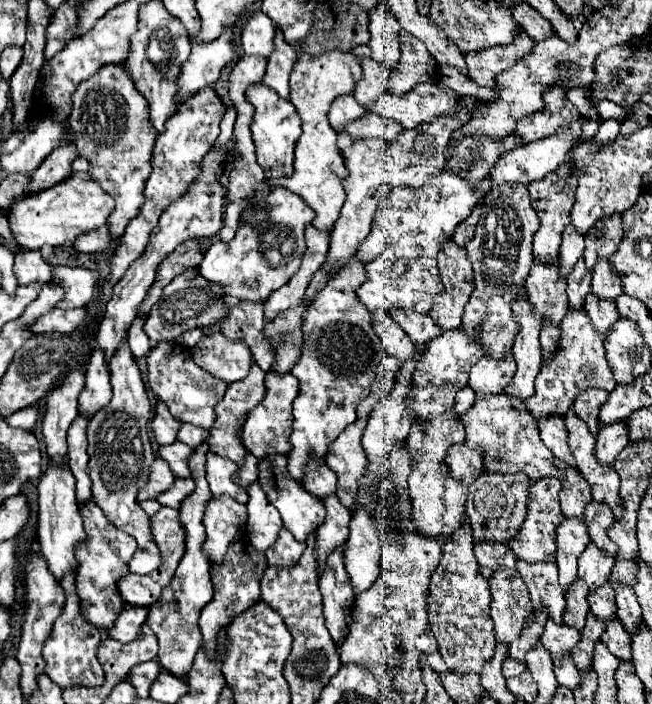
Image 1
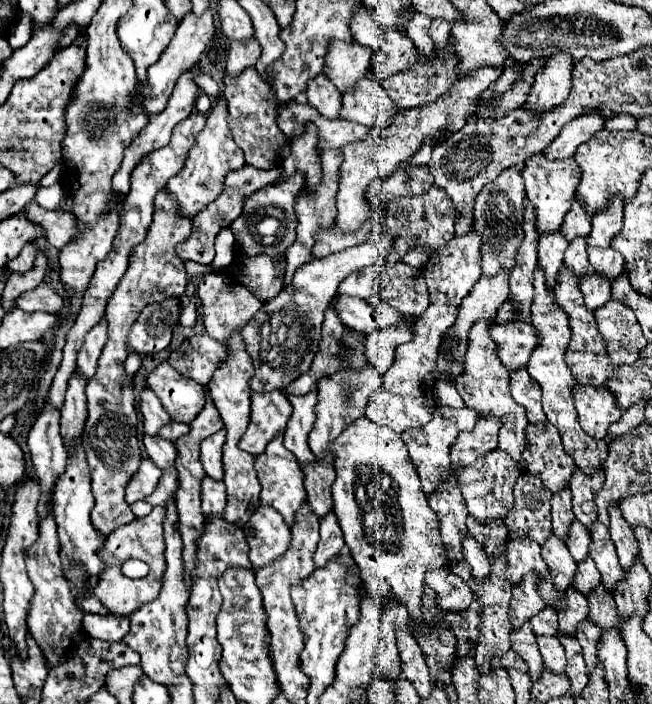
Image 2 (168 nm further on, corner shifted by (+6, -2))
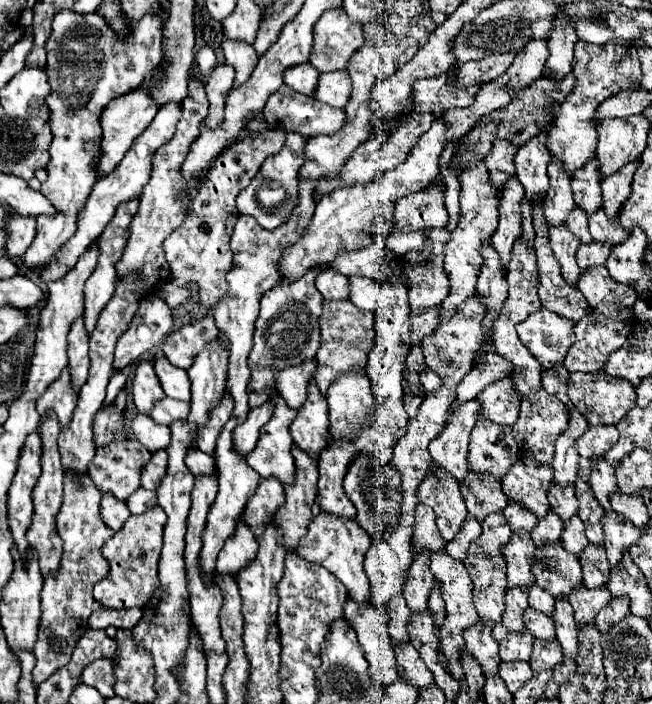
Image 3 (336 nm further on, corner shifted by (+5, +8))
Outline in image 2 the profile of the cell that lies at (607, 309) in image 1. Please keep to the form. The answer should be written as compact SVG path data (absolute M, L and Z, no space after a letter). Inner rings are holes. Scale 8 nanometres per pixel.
M599 273L585 275L581 279L579 289L581 289L585 303L591 311L595 311L595 307L607 303L607 299L611 299L611 281L605 275L599 275Z

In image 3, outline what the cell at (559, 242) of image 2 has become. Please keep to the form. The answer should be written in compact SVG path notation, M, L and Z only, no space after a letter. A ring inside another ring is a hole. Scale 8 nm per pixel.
M552 161L548 165L550 175L550 189L542 201L544 205L544 219L546 225L564 225L568 213L576 209L572 199L572 187L570 187L570 175L562 171L558 161Z

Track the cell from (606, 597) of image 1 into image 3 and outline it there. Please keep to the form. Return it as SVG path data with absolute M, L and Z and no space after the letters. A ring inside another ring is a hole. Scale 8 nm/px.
M572 517L564 525L562 545L564 545L564 549L568 549L568 553L572 553L576 557L580 557L580 553L588 547L588 539L584 535L584 523L580 521L580 517Z

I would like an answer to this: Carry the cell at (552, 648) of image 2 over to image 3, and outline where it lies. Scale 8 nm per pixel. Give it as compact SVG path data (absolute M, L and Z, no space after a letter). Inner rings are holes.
M528 609L524 613L524 621L526 621L526 629L536 637L536 639L544 639L544 641L556 641L556 625L548 615L542 615L534 609Z

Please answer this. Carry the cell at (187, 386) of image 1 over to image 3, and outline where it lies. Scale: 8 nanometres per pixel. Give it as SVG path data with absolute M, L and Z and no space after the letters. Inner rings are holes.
M162 357L154 361L154 371L168 397L178 401L190 401L190 381L184 369L174 367L166 357Z

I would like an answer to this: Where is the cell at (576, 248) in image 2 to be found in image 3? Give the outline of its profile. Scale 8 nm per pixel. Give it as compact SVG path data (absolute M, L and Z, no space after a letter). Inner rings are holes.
M574 209L570 215L568 215L568 221L566 221L566 227L582 241L582 243L592 243L592 237L588 233L588 215L580 209Z

